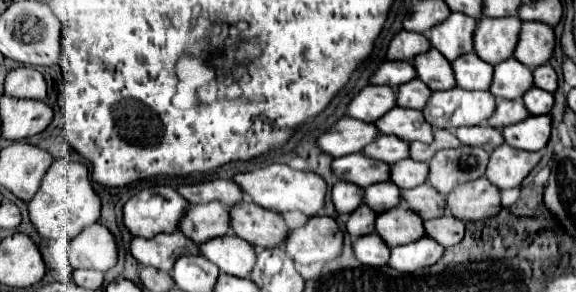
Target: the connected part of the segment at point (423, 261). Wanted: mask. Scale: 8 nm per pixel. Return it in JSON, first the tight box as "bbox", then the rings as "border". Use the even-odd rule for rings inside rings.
{"bbox":[387,237,443,273],"border":[[[421,237],[413,243],[391,247],[391,255],[389,255],[387,265],[397,271],[411,273],[411,271],[433,265],[441,255],[443,255],[443,247],[439,243],[435,243],[433,239]]]}

